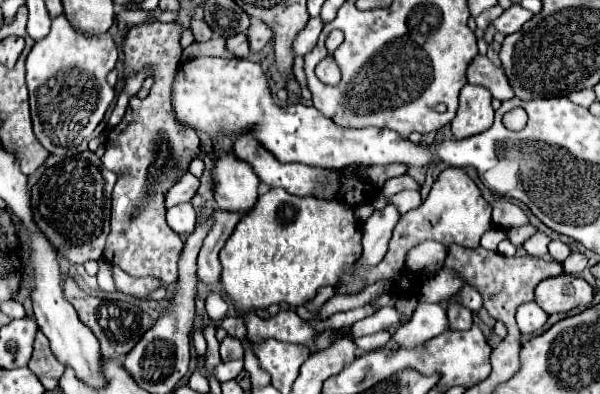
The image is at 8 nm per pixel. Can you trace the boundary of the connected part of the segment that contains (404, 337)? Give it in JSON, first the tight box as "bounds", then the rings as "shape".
{"bounds":[393,303,447,349],"shape":[[[419,303],[409,323],[393,333],[393,341],[403,349],[415,349],[447,331],[447,311],[437,303]]]}

